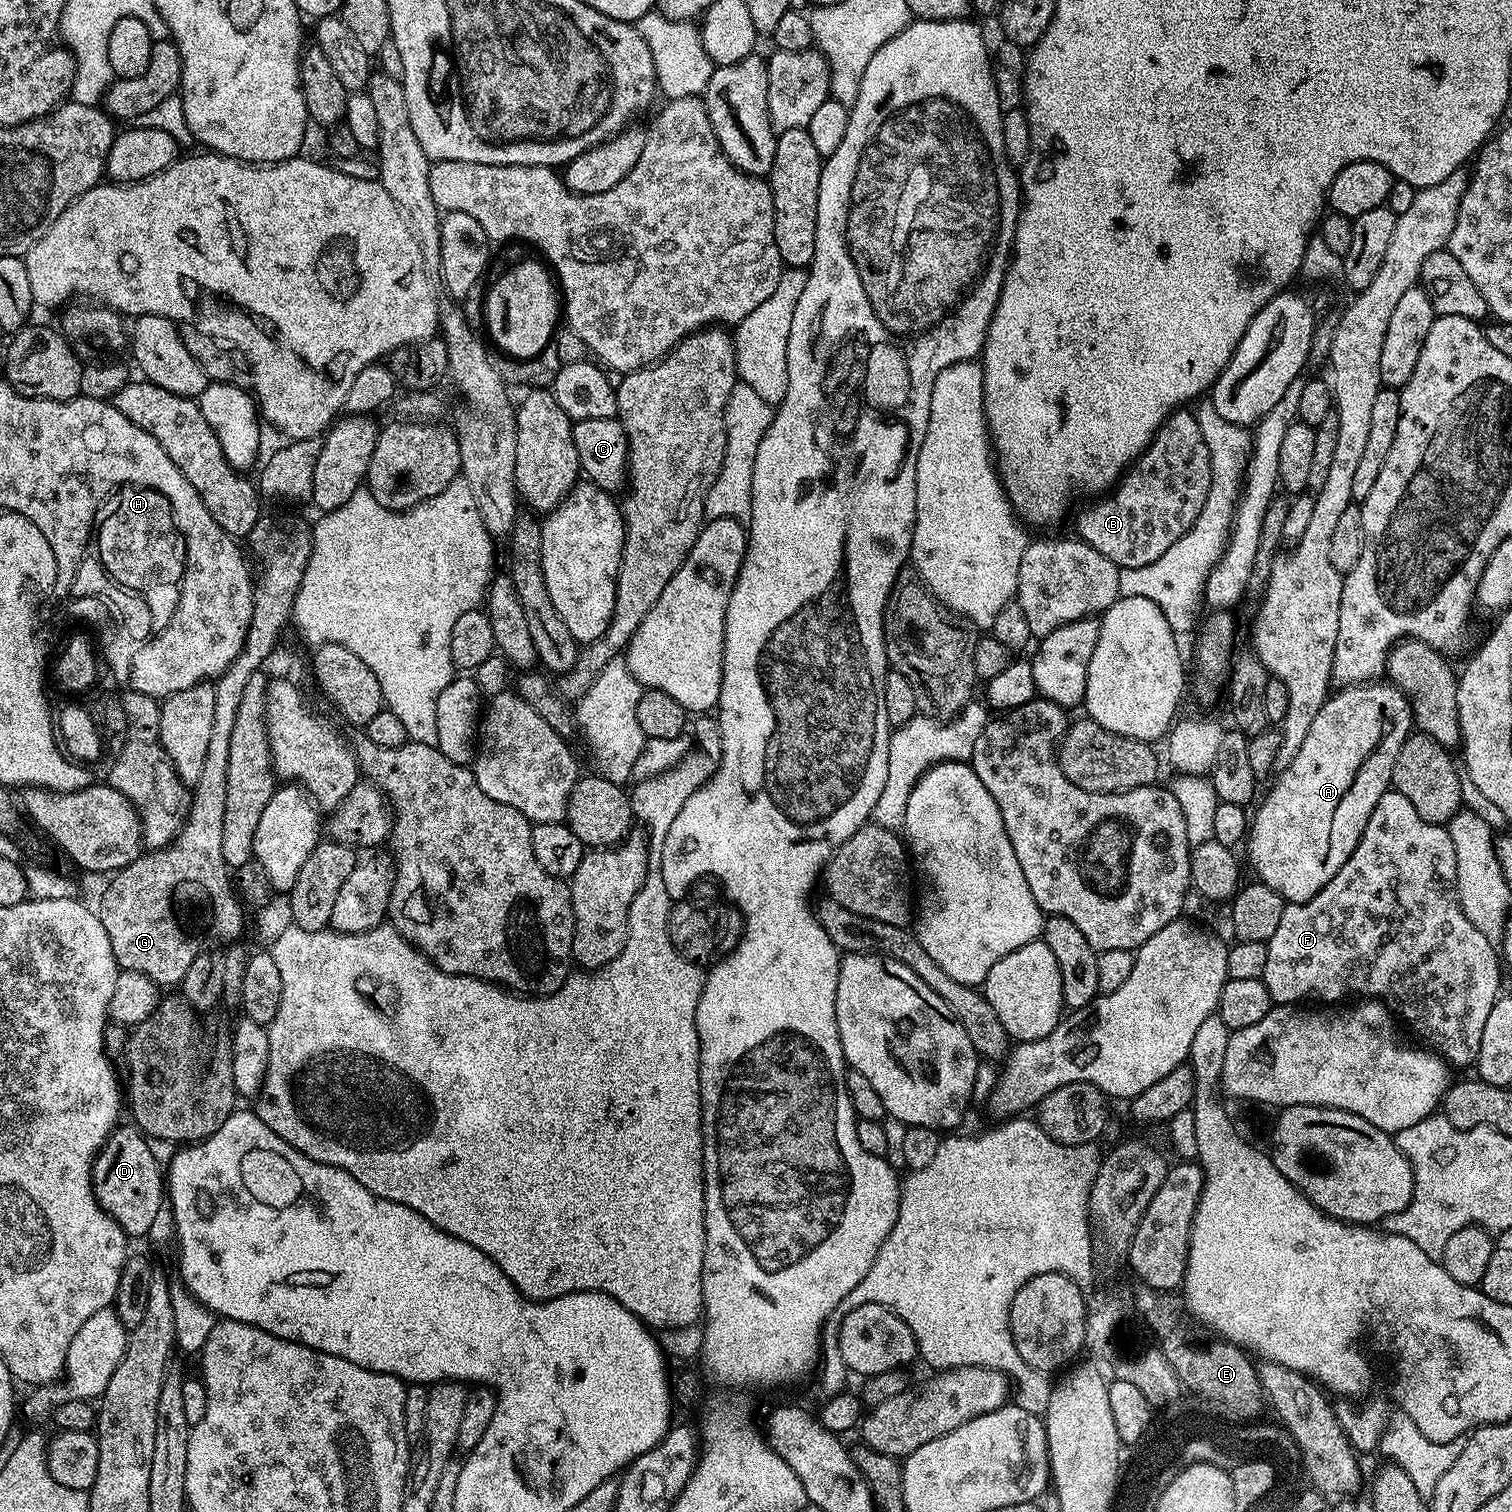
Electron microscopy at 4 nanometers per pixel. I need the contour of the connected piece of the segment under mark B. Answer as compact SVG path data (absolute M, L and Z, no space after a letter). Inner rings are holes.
M1174 411L1164 420L1164 425L1156 431L1152 441L1148 443L1146 451L1144 451L1132 464L1132 467L1127 469L1124 475L1120 477L1114 490L1109 491L1106 498L1097 499L1100 500L1097 504L1090 505L1089 508L1077 518L1075 535L1083 540L1084 543L1094 546L1094 550L1098 550L1098 554L1106 554L1106 558L1110 558L1110 562L1114 562L1119 569L1133 568L1134 566L1150 566L1150 562L1154 562L1154 558L1159 558L1161 554L1166 554L1166 550L1170 550L1170 546L1174 546L1174 542L1178 542L1178 538L1182 538L1182 534L1186 534L1186 530L1190 530L1190 526L1194 526L1198 514L1202 514L1202 506L1206 506L1206 494L1210 494L1211 477L1210 450L1206 450L1206 438L1202 438L1202 426L1198 426L1195 411Z

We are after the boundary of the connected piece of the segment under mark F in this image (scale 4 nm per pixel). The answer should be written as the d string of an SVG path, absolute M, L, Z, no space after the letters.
M1389 790L1382 794L1382 798L1378 798L1378 806L1374 806L1374 814L1370 814L1370 822L1366 822L1366 830L1362 834L1362 838L1358 842L1358 846L1354 846L1354 854L1350 854L1348 861L1342 866L1342 870L1338 870L1338 874L1334 874L1334 878L1330 878L1330 882L1326 882L1326 886L1322 890L1318 890L1318 894L1314 894L1314 898L1310 898L1305 904L1285 903L1282 910L1282 919L1278 921L1278 930L1274 930L1274 934L1267 942L1268 953L1266 954L1266 970L1262 977L1266 990L1270 990L1270 998L1280 1006L1296 1006L1301 1002L1316 1002L1312 1000L1321 1000L1319 1003L1324 1006L1332 1006L1337 1002L1344 1002L1347 996L1356 996L1352 998L1386 998L1386 1003L1393 1013L1401 1021L1405 1020L1418 1035L1421 1036L1423 1043L1427 1045L1431 1051L1437 1056L1443 1056L1449 1065L1460 1068L1475 1065L1478 1058L1478 1046L1482 1046L1482 1030L1486 1026L1486 1018L1490 1014L1490 1010L1494 1006L1494 1002L1501 995L1500 989L1500 972L1502 973L1502 960L1498 955L1498 948L1493 941L1486 938L1486 934L1482 934L1482 930L1478 930L1478 926L1474 926L1474 922L1470 922L1470 918L1466 918L1466 914L1460 905L1458 898L1458 890L1456 889L1456 855L1454 854L1454 842L1450 838L1447 827L1442 824L1431 824L1426 822L1426 818L1418 815L1418 810L1414 810L1414 806L1410 806L1407 798L1402 798L1402 794L1398 794L1395 790Z

